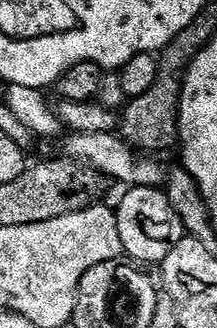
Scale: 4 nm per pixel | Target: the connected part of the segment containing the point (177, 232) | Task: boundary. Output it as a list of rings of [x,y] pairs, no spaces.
[[[137,185],[126,190],[115,209],[117,231],[121,231],[121,243],[124,254],[136,263],[161,263],[181,243],[185,230],[177,211],[169,203],[162,188],[149,185]]]

